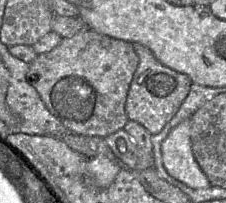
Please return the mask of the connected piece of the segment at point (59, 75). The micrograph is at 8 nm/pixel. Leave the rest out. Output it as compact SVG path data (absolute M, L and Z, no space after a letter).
M92 29L61 38L52 50L38 54L28 64L27 82L38 92L50 113L68 130L80 136L106 136L121 130L128 122L125 102L138 56L132 43L100 34Z

